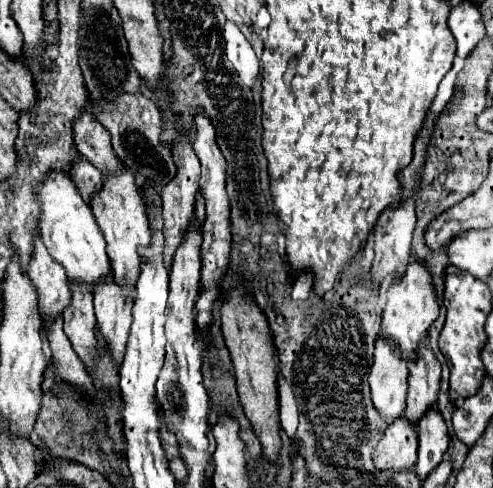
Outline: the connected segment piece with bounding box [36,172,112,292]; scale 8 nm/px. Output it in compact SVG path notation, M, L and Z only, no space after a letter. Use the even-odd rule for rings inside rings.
M52 172L52 176L36 186L36 194L42 202L40 214L40 238L46 244L50 256L66 270L72 284L84 284L94 292L102 282L112 280L112 264L106 252L106 240L100 232L92 208L78 194L72 178L62 172Z

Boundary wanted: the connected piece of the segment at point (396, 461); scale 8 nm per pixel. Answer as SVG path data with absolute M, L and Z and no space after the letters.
M398 416L388 426L388 430L384 430L378 448L374 450L374 464L378 470L396 472L416 464L416 454L418 454L416 424Z

